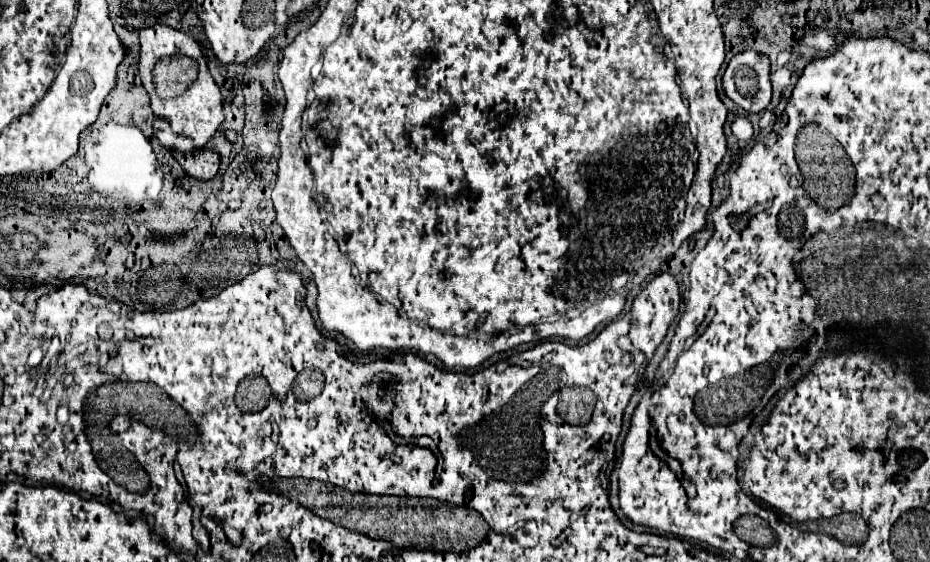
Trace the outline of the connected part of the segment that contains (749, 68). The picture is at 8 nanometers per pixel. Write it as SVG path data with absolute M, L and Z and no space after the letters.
M755 50L737 52L731 58L731 62L727 64L727 70L723 74L723 90L737 106L741 106L747 112L765 110L771 102L771 80L769 80L767 58L759 58L759 54Z

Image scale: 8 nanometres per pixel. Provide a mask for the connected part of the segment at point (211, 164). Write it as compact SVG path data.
M173 150L175 160L183 166L183 170L197 180L211 180L219 170L219 154L213 150L193 150L193 152L177 152Z

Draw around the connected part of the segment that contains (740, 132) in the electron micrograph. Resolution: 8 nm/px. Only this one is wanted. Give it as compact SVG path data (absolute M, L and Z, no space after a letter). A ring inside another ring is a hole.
M739 116L731 122L731 132L739 140L751 140L753 138L753 126L747 117Z

